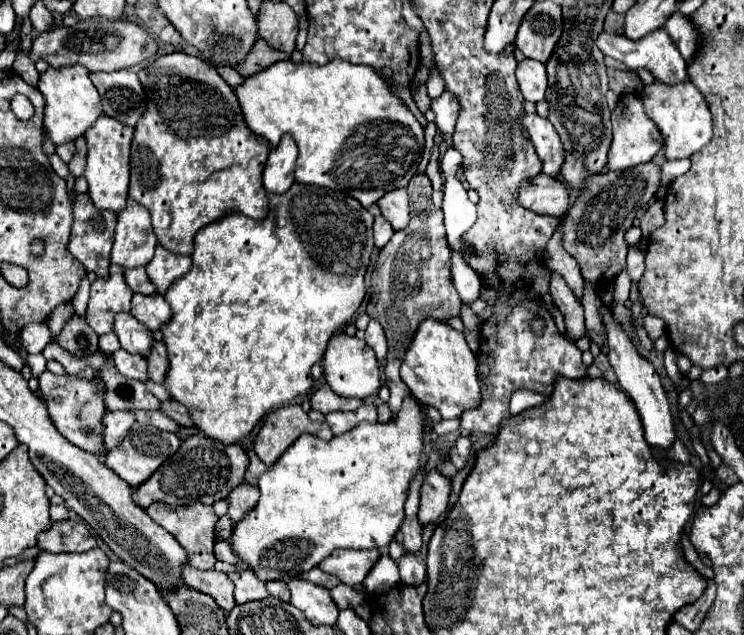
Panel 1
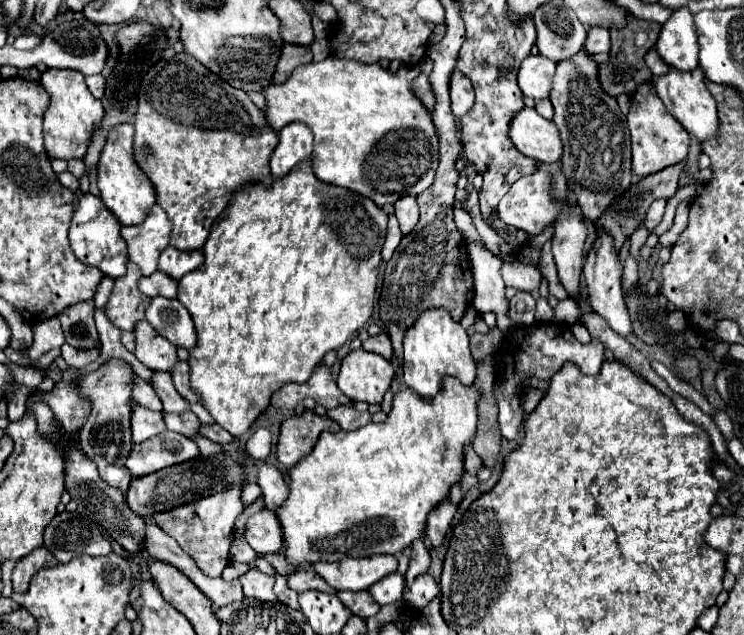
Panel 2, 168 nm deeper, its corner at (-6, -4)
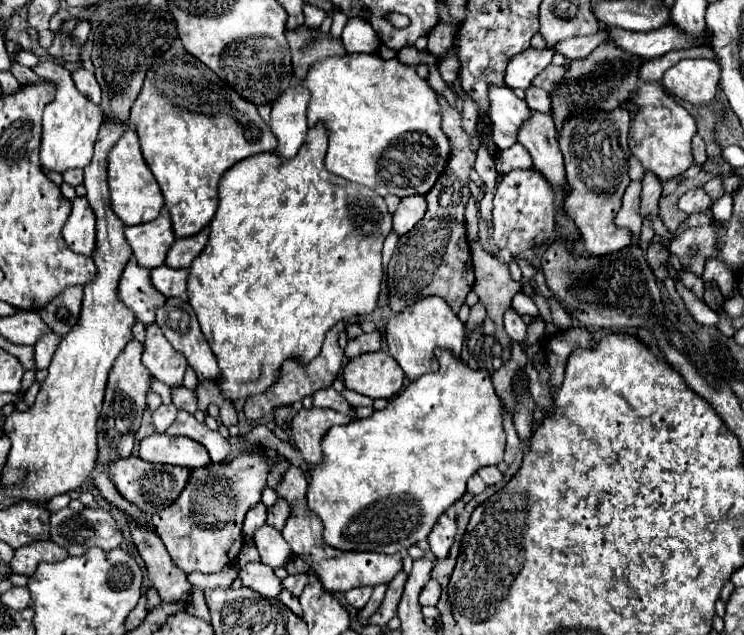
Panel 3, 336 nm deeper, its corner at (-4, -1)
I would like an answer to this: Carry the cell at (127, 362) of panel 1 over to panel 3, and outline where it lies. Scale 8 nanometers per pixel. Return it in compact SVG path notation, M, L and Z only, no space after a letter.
M173 388L173 404L179 408L179 410L187 410L189 414L195 414L197 412L197 396L193 390L187 390L187 388Z

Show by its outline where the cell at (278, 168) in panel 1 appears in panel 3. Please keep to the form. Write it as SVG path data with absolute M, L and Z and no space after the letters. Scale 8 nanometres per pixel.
M295 82L273 104L269 126L279 140L277 154L281 158L293 158L305 142L309 96L307 86L303 82Z

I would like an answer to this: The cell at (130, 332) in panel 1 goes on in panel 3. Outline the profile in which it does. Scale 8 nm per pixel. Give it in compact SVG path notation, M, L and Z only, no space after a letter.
M151 324L147 328L147 338L143 346L143 364L149 368L149 372L169 388L183 386L187 358L167 342L157 324Z

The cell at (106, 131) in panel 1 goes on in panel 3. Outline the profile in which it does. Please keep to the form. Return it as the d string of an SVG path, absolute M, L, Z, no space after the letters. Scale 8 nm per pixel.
M129 128L109 152L109 188L111 188L113 212L125 222L125 226L137 226L155 220L165 204L157 180L153 178L151 170L147 168L141 156L139 140L133 128Z

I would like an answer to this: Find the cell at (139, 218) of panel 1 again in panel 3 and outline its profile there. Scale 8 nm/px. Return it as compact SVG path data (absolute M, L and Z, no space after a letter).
M167 208L161 214L145 224L127 226L125 236L129 246L133 248L133 256L137 258L139 266L155 268L165 264L165 256L175 242L175 232L171 226L171 216Z

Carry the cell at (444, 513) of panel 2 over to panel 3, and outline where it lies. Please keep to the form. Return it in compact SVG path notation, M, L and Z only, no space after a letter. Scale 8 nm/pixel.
M443 514L429 534L429 546L431 552L437 556L437 560L445 560L449 556L449 550L455 542L455 534L457 534L457 524L449 520L447 514Z

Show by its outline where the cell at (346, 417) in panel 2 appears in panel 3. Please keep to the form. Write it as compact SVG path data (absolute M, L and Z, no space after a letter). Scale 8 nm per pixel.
M327 388L327 390L321 390L321 392L315 392L313 394L313 406L319 406L319 408L331 408L331 410L337 410L341 414L347 414L351 418L355 418L355 412L353 408L347 404L347 400L335 392L333 388Z

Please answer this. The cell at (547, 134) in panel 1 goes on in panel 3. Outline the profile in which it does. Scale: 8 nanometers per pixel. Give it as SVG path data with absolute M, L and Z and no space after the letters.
M507 86L489 88L489 126L491 138L497 148L511 148L517 142L517 130L529 116L529 106L525 100L519 100Z

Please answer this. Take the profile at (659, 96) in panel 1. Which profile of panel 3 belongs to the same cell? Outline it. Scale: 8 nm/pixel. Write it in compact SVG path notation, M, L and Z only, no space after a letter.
M681 60L665 72L663 86L677 98L683 98L693 106L703 106L715 98L719 76L721 68L713 60Z

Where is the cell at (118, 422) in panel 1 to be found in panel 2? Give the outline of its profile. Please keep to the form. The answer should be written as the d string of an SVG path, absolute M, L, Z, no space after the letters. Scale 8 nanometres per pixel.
M135 405L131 411L131 439L133 443L141 443L153 435L159 435L165 431L165 423L161 413L151 411L147 407Z

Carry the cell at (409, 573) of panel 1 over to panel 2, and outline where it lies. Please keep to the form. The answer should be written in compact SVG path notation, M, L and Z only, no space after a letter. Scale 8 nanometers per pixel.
M425 573L425 575L419 575L411 585L409 585L409 589L405 589L405 593L403 593L403 599L405 599L405 603L409 605L409 607L413 607L413 609L421 609L421 607L425 607L433 597L437 597L439 595L439 585L437 585L437 581L429 575L429 573Z

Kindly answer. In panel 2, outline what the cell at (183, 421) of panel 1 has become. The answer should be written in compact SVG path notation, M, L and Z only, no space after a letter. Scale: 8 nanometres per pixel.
M201 423L201 425L199 425L199 433L201 433L203 437L215 441L215 443L221 443L221 445L233 441L233 437L231 437L223 427L219 427L217 423L211 423L211 425L209 425L209 423Z

